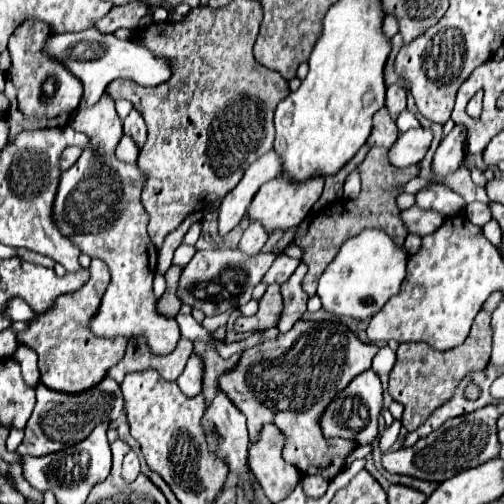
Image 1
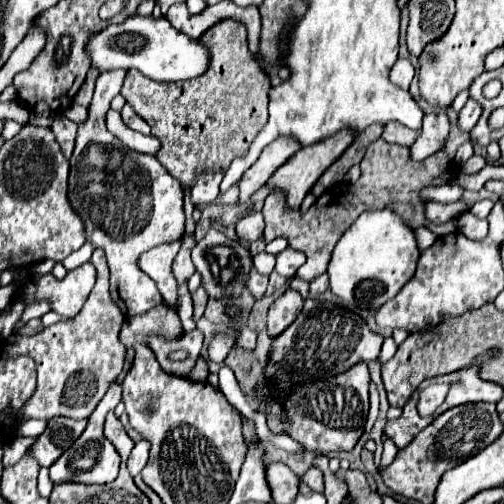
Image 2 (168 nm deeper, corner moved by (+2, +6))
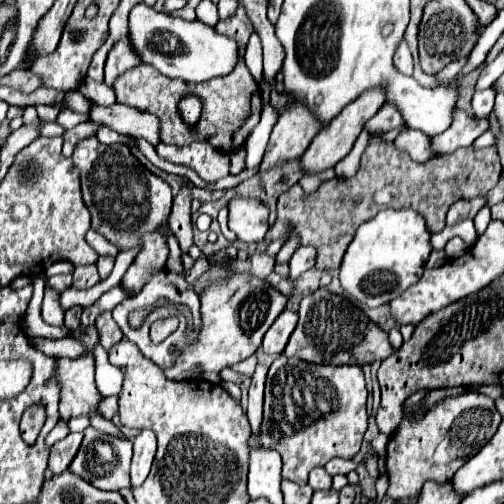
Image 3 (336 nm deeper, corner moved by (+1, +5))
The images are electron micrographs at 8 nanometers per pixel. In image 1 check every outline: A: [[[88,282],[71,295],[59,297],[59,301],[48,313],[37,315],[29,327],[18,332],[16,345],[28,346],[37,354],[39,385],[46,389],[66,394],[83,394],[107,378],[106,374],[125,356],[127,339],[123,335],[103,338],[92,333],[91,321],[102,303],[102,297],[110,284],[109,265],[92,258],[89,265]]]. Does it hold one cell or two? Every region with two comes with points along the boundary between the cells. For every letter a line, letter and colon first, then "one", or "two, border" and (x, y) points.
A: one

